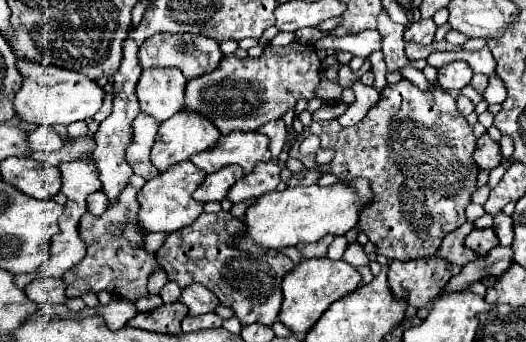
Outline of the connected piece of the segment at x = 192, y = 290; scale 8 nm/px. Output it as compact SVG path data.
M191 284L183 288L183 294L179 300L189 308L191 316L213 312L219 306L219 300L215 298L215 294L209 288L203 288L203 284Z

